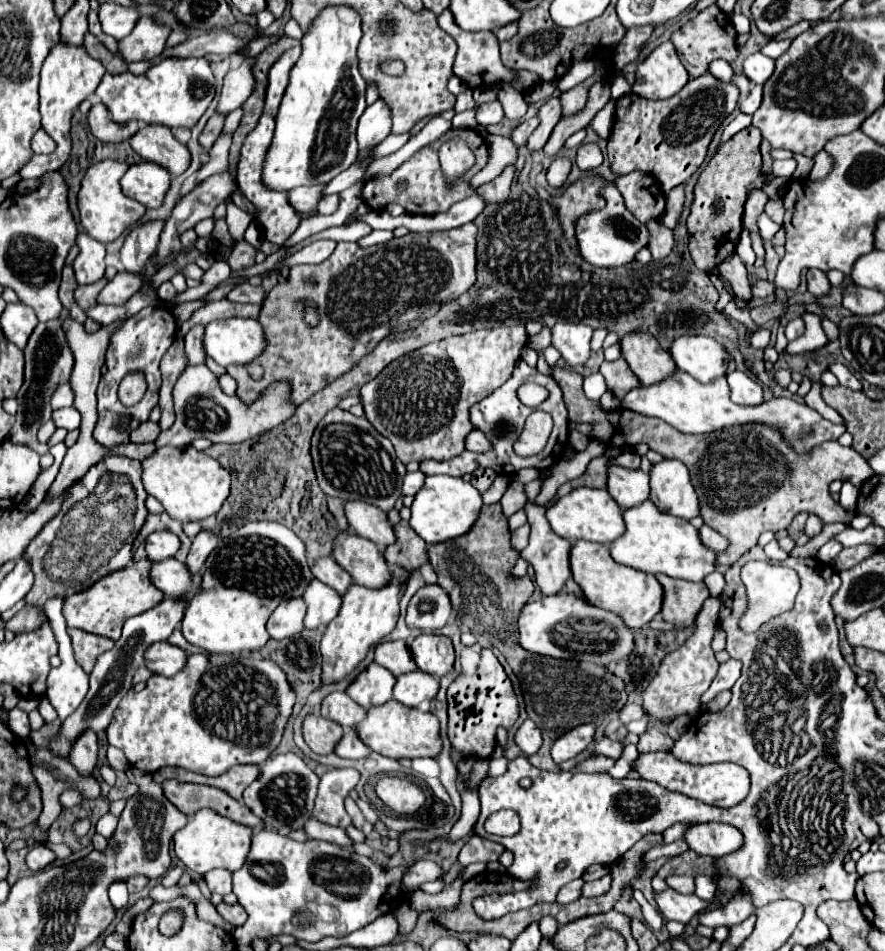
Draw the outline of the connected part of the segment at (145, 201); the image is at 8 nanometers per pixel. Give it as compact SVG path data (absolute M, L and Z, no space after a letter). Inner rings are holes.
M142 161L126 171L126 175L120 179L120 185L130 199L148 209L156 209L162 205L170 189L170 173L156 163Z

